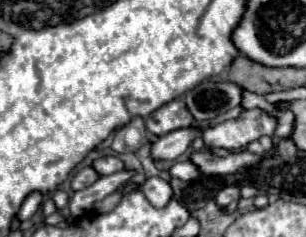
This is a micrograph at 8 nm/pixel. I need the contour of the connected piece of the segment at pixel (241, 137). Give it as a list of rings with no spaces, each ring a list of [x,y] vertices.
[[[261,108],[243,110],[237,118],[207,128],[207,132],[203,132],[203,140],[205,148],[241,150],[249,142],[259,140],[261,136],[273,136],[275,128],[277,128],[277,116]]]

